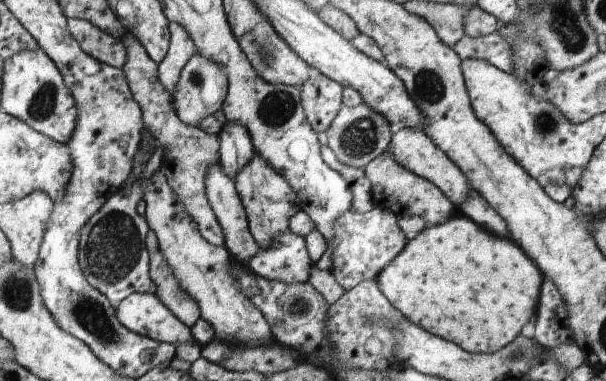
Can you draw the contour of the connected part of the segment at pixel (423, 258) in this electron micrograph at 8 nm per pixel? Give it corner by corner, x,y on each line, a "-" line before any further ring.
455,212
453,216
447,219
444,223
438,225
430,225
425,227
414,239
407,240
405,250
389,264
377,276
379,288
387,300
391,301
396,309
402,312
403,316
407,317
415,324
421,325
427,332
434,333
435,336
443,337
445,340
458,344
463,350
470,353
494,353
505,345
508,345
519,333
525,322
536,314
541,285
545,281
538,269
538,266
524,253
524,251
510,238
503,238
490,233
487,229
479,226
471,219

